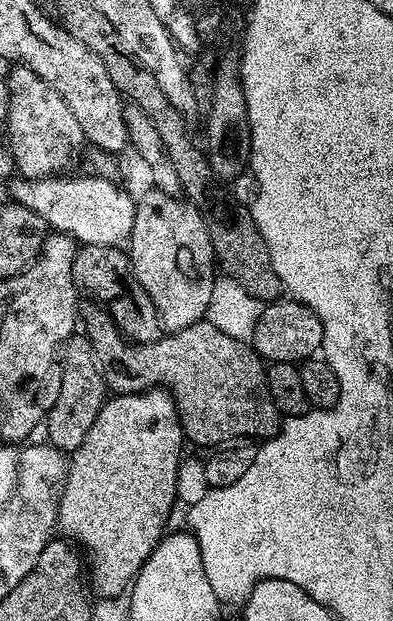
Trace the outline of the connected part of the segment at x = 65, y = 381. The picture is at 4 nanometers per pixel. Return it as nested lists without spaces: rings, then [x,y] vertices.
[[[73,335],[64,350],[62,386],[58,390],[58,398],[54,398],[54,406],[46,417],[47,443],[64,454],[75,452],[82,446],[82,442],[86,442],[86,434],[90,434],[90,426],[94,426],[94,418],[98,418],[105,399],[106,385],[98,354],[87,335]]]

